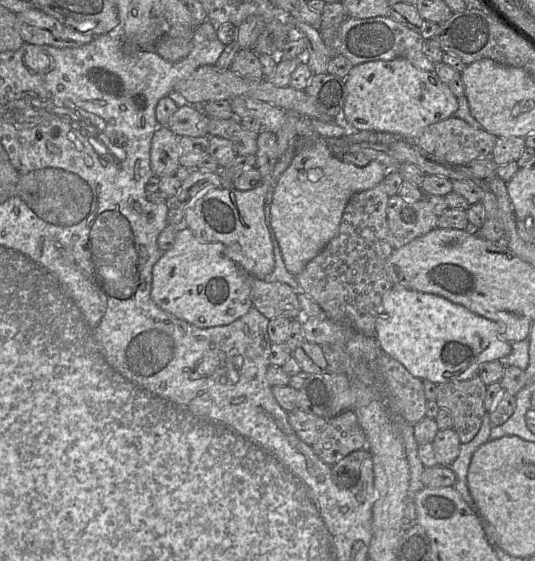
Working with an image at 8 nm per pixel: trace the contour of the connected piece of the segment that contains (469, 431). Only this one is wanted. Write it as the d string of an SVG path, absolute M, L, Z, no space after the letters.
M479 376L465 381L437 385L435 402L447 409L453 419L453 429L461 443L470 442L481 428L486 413L484 397L487 385Z

